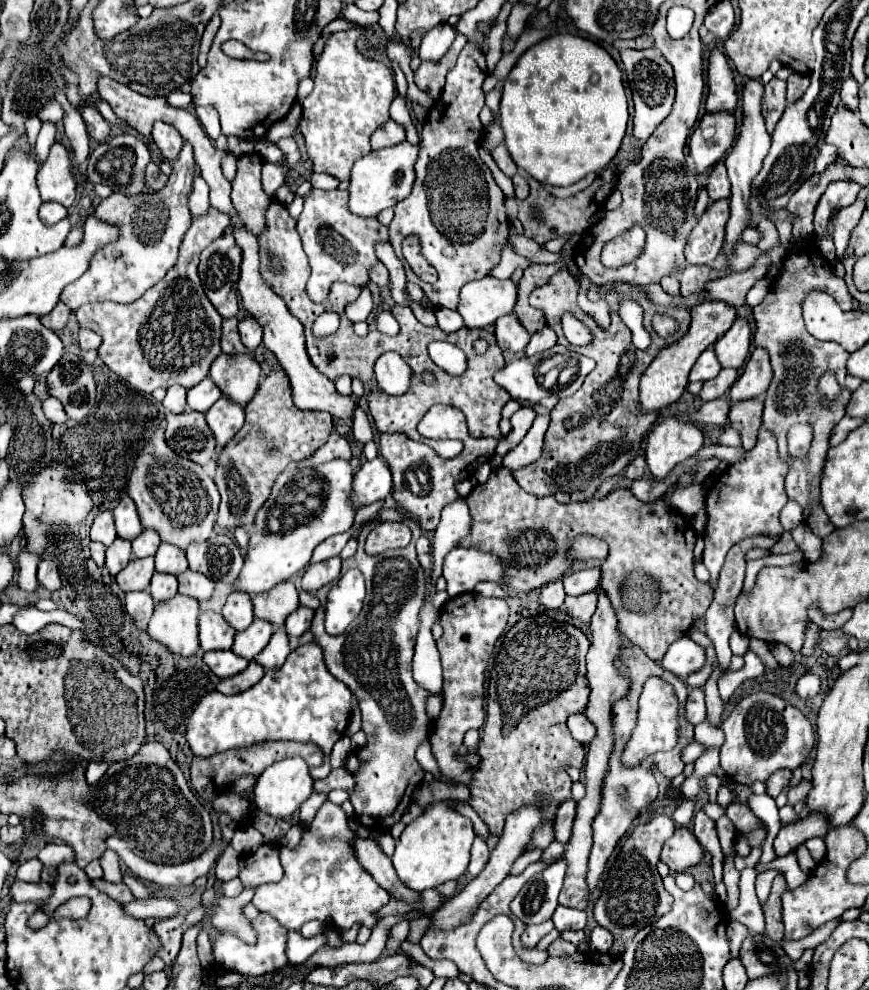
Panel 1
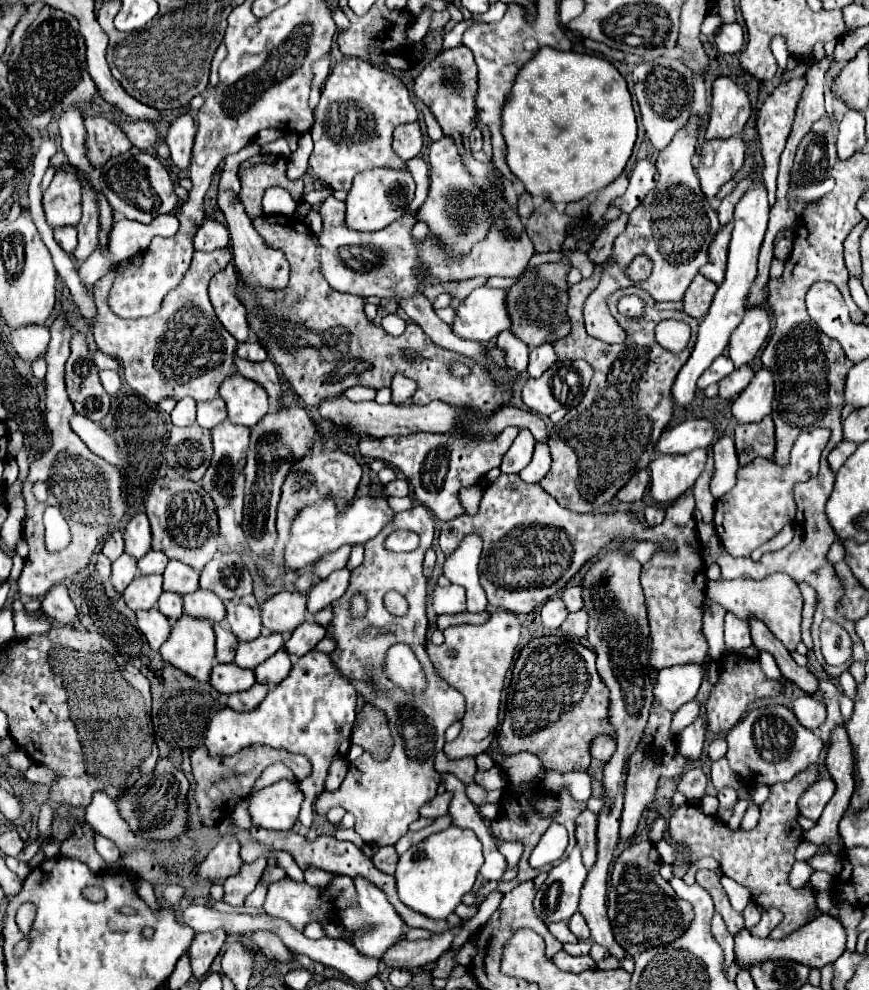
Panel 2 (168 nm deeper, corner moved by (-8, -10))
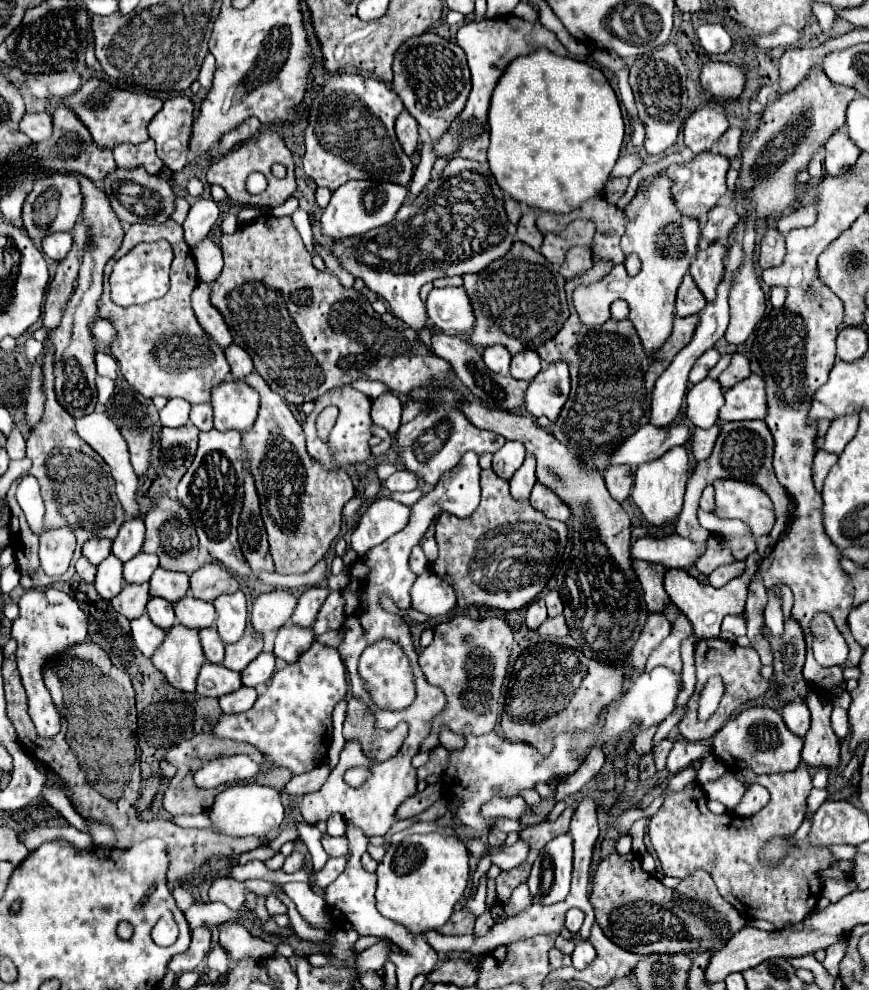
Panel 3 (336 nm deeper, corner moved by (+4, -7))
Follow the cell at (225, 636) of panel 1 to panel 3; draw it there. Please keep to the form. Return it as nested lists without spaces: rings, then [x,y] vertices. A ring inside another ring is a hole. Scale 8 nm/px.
[[[204,628],[200,630],[200,640],[202,640],[202,650],[208,662],[222,662],[224,660],[224,642],[220,640],[218,632],[214,628]]]

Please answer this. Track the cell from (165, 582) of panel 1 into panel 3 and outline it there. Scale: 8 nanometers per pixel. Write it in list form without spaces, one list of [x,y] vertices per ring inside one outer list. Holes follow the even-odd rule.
[[[150,598],[146,612],[148,612],[148,616],[152,618],[152,622],[154,622],[154,624],[158,624],[160,628],[164,628],[164,630],[168,630],[168,628],[176,622],[174,606],[172,606],[172,604],[168,604],[168,600]]]

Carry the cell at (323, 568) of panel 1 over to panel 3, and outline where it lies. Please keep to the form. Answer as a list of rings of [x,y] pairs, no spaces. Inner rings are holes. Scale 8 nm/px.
[[[312,586],[312,588],[304,590],[304,594],[298,598],[298,606],[292,614],[292,622],[296,626],[302,626],[302,628],[312,626],[320,606],[324,604],[324,600],[328,598],[330,592],[332,590],[328,586]]]

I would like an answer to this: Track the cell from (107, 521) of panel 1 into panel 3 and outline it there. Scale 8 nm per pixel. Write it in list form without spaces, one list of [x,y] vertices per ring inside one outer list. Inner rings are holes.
[[[90,538],[90,540],[82,546],[82,554],[84,554],[94,566],[98,566],[98,564],[110,554],[110,544],[112,544],[112,540],[108,540],[108,538]]]

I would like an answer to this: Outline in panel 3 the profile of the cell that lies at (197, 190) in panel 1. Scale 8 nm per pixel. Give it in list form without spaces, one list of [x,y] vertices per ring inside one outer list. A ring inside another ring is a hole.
[[[206,236],[204,240],[200,240],[200,244],[196,244],[196,248],[192,248],[192,252],[198,266],[200,282],[214,282],[222,270],[220,246],[210,236]]]

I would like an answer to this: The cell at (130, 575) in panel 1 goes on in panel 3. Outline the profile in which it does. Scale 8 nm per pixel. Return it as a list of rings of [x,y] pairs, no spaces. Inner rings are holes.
[[[124,584],[122,592],[114,596],[110,602],[116,612],[124,614],[126,618],[138,618],[146,612],[146,604],[150,600],[148,594],[148,584]]]

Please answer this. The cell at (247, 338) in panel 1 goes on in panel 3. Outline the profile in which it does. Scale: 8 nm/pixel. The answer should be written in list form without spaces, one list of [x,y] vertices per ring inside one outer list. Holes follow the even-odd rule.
[[[230,344],[230,346],[226,348],[226,360],[228,360],[228,364],[230,364],[232,374],[234,374],[236,380],[244,378],[246,374],[250,374],[250,372],[254,370],[252,358],[248,356],[248,352],[244,352],[244,348],[240,348],[240,346],[236,346],[236,344]]]

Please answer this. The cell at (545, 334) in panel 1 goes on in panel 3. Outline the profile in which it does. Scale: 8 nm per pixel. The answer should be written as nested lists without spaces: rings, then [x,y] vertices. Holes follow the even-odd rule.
[[[526,350],[526,352],[518,352],[516,356],[512,356],[512,366],[510,366],[510,376],[516,380],[532,380],[542,368],[542,360],[538,356],[538,352],[534,350]]]

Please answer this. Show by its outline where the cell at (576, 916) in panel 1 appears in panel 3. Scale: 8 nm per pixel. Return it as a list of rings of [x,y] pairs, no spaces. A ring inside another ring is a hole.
[[[570,908],[566,912],[566,928],[568,928],[568,932],[578,934],[578,930],[582,926],[582,920],[584,920],[584,912],[578,910],[578,908]]]

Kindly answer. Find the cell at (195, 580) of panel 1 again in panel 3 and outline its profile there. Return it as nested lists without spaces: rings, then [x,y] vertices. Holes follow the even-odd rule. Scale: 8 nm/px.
[[[186,594],[174,604],[176,618],[188,628],[208,628],[216,620],[216,610],[212,602],[196,600],[192,594]]]

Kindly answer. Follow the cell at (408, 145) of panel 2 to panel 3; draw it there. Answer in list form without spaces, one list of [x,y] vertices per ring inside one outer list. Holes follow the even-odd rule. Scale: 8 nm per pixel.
[[[404,110],[396,120],[396,136],[400,140],[404,154],[412,156],[418,146],[418,122],[412,118],[408,110]]]

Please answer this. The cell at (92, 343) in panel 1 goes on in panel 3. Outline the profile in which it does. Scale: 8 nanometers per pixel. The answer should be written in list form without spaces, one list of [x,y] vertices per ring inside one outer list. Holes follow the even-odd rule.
[[[98,354],[98,356],[100,356],[100,362],[96,360],[96,370],[98,370],[98,374],[116,378],[116,370],[118,370],[118,366],[116,366],[114,358],[112,358],[110,354]]]

